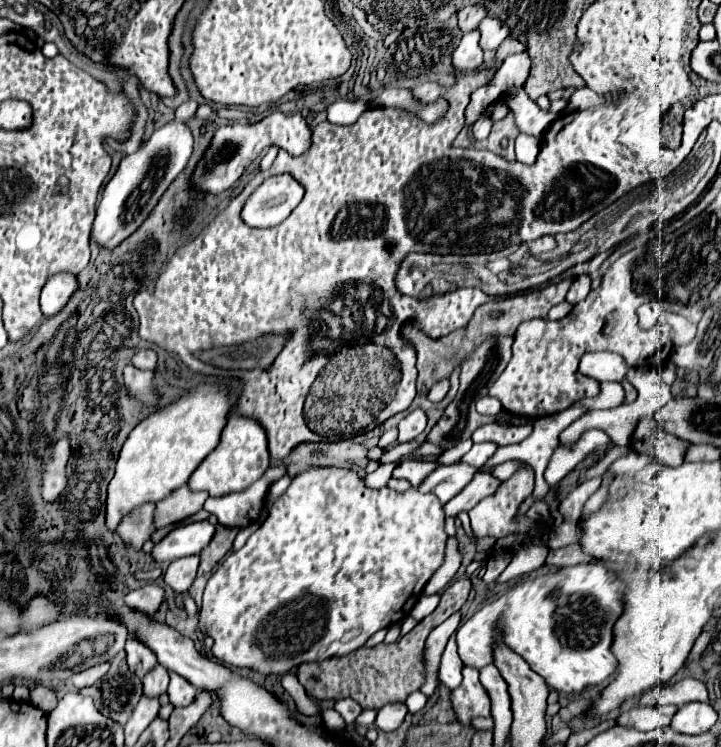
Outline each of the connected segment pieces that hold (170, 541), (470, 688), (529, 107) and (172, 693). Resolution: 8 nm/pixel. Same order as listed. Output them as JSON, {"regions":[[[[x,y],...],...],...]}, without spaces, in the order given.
{"regions":[[[[209,520],[177,526],[161,542],[153,546],[151,558],[155,562],[173,562],[181,556],[199,554],[209,544],[213,534],[215,526]]],[[[463,668],[463,682],[451,692],[451,702],[457,720],[465,726],[469,726],[475,716],[491,716],[489,694],[479,682],[479,672],[473,668]]],[[[519,90],[515,92],[509,100],[507,100],[507,106],[513,110],[515,114],[515,122],[519,126],[519,130],[523,134],[529,134],[529,136],[535,136],[535,138],[543,138],[543,134],[549,130],[551,122],[555,120],[549,112],[541,110],[527,94],[525,90]]],[[[171,674],[167,694],[169,694],[169,702],[173,706],[189,706],[195,700],[197,690],[193,686],[189,686],[189,682],[185,682],[185,678],[181,678],[179,674]]]]}

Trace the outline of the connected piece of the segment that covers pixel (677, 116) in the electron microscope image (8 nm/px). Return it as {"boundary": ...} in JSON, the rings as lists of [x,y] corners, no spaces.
{"boundary":[[[673,104],[667,110],[667,114],[663,116],[663,134],[669,136],[669,144],[673,144],[673,146],[677,146],[681,140],[684,113],[683,104]]]}

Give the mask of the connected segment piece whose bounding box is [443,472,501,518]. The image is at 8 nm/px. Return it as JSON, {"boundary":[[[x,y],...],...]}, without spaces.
{"boundary":[[[479,472],[475,478],[465,486],[463,492],[459,492],[455,498],[451,498],[445,506],[445,518],[455,518],[459,512],[469,512],[473,506],[477,506],[485,496],[493,494],[501,482],[491,476],[491,472]]]}

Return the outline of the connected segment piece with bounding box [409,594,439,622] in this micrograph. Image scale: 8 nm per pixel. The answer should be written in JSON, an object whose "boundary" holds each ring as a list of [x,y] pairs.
{"boundary":[[[421,594],[419,600],[417,600],[417,604],[413,606],[413,610],[411,610],[409,614],[419,622],[419,620],[423,620],[429,612],[433,612],[433,610],[437,608],[437,604],[439,604],[439,594],[435,594],[435,596],[425,596],[425,594]]]}

